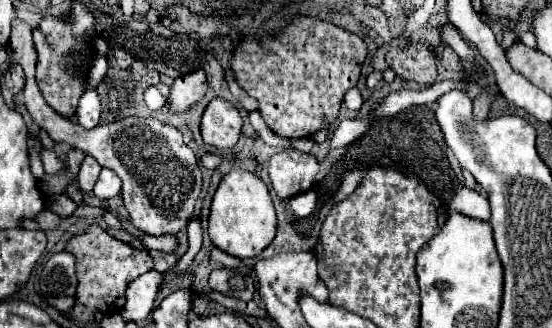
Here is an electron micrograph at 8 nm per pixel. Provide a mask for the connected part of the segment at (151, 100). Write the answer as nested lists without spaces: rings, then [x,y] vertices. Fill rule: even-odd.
[[[150,86],[146,88],[143,93],[144,101],[150,110],[158,111],[161,110],[165,105],[165,97],[158,92],[156,86]]]

